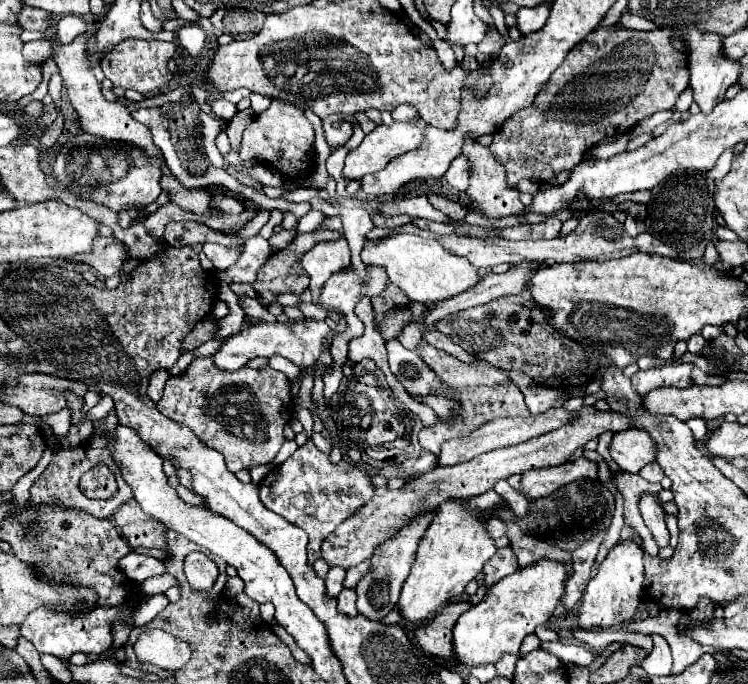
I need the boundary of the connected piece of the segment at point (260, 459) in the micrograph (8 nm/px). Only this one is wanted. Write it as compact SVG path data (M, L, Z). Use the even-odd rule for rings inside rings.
M199 358L189 364L189 368L173 376L165 382L163 398L157 402L157 410L185 426L189 426L205 444L217 452L223 454L225 464L231 472L239 470L249 470L253 466L269 464L277 456L281 444L285 442L283 428L285 424L293 418L293 400L291 400L291 382L283 372L277 372L273 368L263 368L263 370L251 370L251 368L241 368L237 372L221 372L219 368L213 366L213 358Z

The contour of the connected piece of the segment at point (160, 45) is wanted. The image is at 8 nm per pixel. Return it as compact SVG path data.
M127 38L113 52L105 56L101 62L101 68L105 76L113 82L115 88L133 88L141 94L153 94L157 92L163 84L171 80L171 72L167 70L169 58L175 54L175 44L173 42L163 42L163 40L137 40L137 38Z

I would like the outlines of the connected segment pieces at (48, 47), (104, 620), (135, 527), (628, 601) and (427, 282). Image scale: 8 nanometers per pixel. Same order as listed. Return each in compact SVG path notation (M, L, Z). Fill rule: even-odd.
M37 40L37 42L27 42L23 46L23 56L29 58L31 62L37 62L37 64L43 64L45 60L51 58L51 52L53 50L53 44L49 40Z
M99 607L90 612L79 614L45 612L43 608L39 608L37 612L29 614L29 620L25 620L25 624L21 626L21 634L39 652L47 652L47 654L53 654L61 660L69 660L75 652L85 652L85 654L109 652L113 648L111 630L113 630L113 624L117 619L119 622L127 622L129 616L124 614L121 608L114 607Z
M133 498L115 512L113 520L121 536L127 540L131 548L139 548L139 546L165 548L167 546L163 538L163 534L167 532L167 526L161 520L147 516Z
M631 538L617 542L607 558L599 564L599 572L595 578L589 580L581 606L575 610L575 622L579 628L583 630L591 630L603 624L617 624L623 626L627 620L631 620L639 608L639 604L643 602L645 590L643 590L643 582L645 582L645 568L643 568L643 548L641 544L633 542Z
M429 232L419 236L393 234L381 240L369 240L361 252L361 258L365 264L385 266L389 274L389 282L397 284L413 302L423 302L423 304L435 304L459 296L461 292L473 288L481 280L479 270L465 256L453 254Z

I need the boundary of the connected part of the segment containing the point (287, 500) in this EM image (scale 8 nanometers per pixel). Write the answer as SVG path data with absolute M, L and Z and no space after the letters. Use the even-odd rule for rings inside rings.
M311 440L301 446L283 466L277 466L267 474L267 478L259 484L261 502L283 516L287 522L303 528L309 534L307 549L308 563L313 564L321 558L323 540L341 524L341 520L349 518L359 506L371 500L375 486L371 484L371 476L363 472L353 462L341 460L339 464L331 464L327 454L323 454Z

